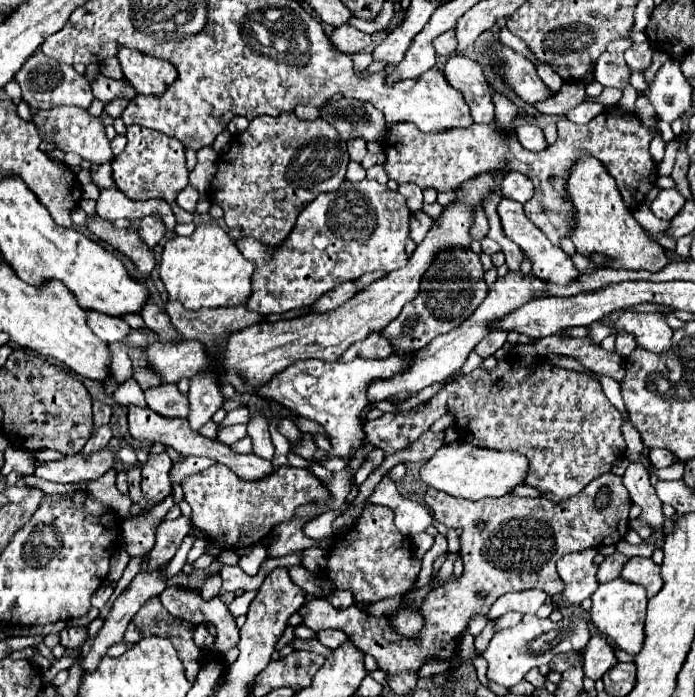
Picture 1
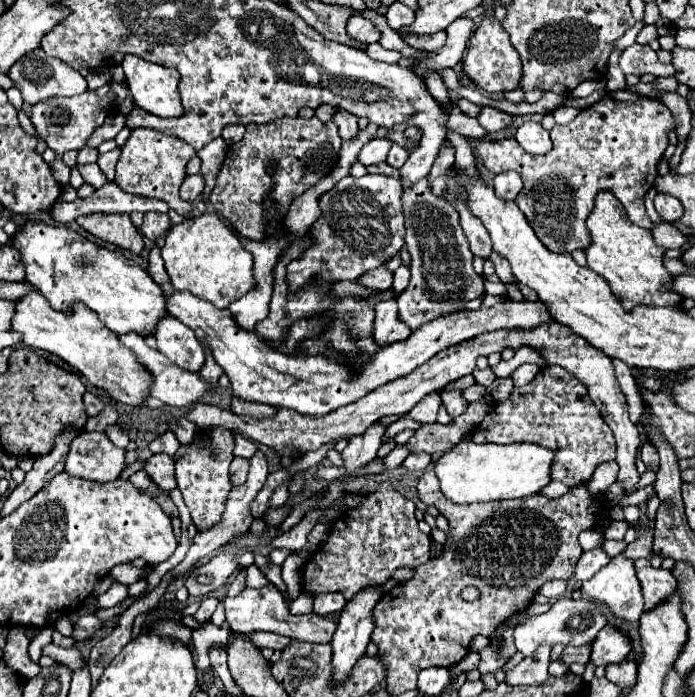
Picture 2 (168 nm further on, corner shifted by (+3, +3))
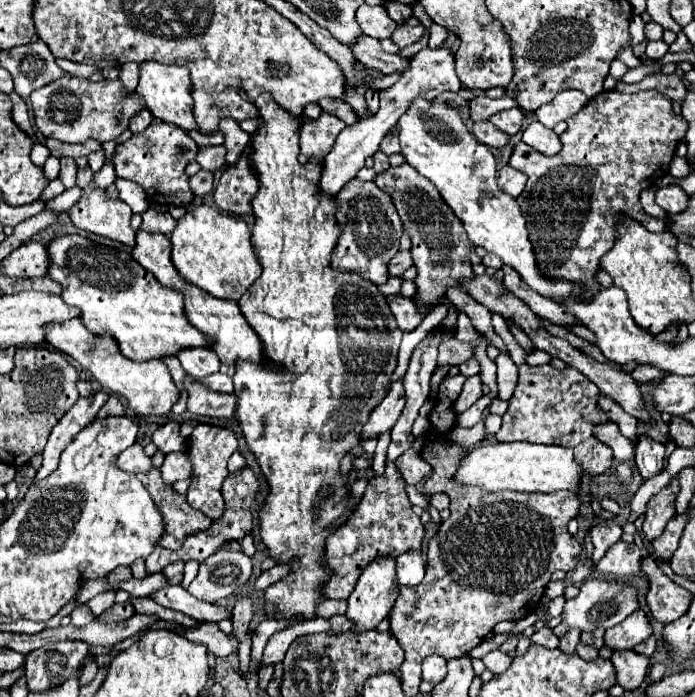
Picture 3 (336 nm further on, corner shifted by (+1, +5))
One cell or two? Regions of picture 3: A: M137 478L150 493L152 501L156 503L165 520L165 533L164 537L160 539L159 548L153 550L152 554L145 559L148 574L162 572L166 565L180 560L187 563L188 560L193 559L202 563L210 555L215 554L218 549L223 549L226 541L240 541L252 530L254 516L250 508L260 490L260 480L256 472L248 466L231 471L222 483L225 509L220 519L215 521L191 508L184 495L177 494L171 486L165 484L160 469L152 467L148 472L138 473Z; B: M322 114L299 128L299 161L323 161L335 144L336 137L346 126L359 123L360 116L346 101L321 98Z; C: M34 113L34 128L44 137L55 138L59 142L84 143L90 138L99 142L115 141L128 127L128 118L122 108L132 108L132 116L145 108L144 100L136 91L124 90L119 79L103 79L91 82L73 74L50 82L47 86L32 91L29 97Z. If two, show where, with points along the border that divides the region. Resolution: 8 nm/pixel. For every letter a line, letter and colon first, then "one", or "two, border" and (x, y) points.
A: two, border (213, 521), (203, 531), (190, 534), (178, 549), (173, 550), (159, 547)
B: two, border (322, 111), (335, 115), (347, 125)
C: one

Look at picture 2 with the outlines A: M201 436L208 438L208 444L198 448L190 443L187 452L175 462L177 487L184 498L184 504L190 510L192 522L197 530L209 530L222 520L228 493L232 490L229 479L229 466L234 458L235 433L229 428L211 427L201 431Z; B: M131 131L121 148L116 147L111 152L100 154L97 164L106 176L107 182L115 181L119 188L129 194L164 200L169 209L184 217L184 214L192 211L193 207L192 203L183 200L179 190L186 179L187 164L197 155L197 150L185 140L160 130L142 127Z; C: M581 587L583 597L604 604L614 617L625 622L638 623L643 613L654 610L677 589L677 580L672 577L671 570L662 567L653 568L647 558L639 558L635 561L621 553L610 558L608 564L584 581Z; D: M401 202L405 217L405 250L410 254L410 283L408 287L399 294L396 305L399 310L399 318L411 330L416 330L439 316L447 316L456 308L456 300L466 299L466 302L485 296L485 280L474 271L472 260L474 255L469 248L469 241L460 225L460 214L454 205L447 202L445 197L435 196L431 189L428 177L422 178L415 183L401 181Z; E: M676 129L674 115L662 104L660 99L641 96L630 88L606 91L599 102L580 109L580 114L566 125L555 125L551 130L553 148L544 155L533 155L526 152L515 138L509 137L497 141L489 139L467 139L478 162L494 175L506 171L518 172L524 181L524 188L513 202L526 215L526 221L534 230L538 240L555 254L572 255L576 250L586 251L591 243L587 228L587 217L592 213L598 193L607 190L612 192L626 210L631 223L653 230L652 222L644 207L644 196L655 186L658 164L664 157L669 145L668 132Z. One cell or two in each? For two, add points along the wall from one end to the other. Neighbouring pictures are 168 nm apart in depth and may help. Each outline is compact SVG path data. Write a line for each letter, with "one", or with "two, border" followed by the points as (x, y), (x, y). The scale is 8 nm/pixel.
A: one
B: two, border (120, 148), (118, 159), (114, 166), (115, 180)
C: two, border (635, 561), (634, 569), (641, 589), (644, 612)
D: one
E: one

